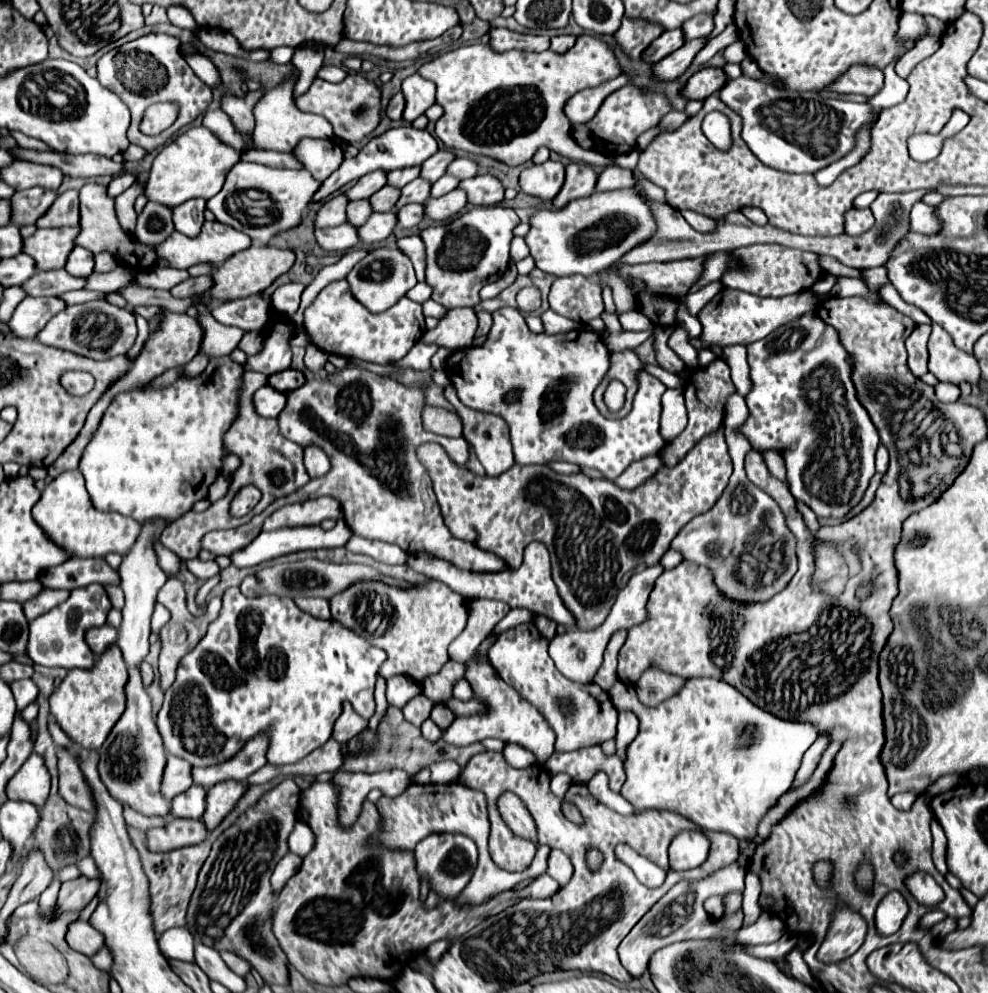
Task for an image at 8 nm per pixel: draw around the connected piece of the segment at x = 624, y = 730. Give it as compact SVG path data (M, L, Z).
M619 711L619 725L617 725L617 757L621 761L625 761L625 753L627 747L631 743L631 739L635 739L639 733L639 719L633 711Z

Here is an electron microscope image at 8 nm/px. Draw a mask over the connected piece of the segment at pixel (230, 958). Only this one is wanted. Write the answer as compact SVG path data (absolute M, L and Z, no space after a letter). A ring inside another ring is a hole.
M221 951L221 959L227 963L227 967L233 971L233 973L237 973L237 975L247 975L249 971L251 971L251 965L245 961L245 959L241 959L239 955L235 955L235 953L231 953L231 951Z

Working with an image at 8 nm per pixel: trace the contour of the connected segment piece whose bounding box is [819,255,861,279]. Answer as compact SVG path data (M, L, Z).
M819 256L819 264L829 274L835 276L857 277L861 279L860 271L854 268L847 267L830 256Z

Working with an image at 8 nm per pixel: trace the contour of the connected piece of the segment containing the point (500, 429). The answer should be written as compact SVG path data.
M451 383L445 387L445 397L447 397L447 401L455 407L457 415L461 417L461 421L463 421L463 437L473 445L473 449L475 449L475 453L477 453L481 465L485 467L487 475L497 477L497 475L501 475L503 471L507 471L509 467L513 467L515 459L513 459L513 451L511 451L511 441L509 441L509 427L507 427L507 423L505 423L501 417L497 417L497 415L491 415L491 413L483 413L483 411L475 411L475 409L465 407L465 405L459 401L457 391L455 391L455 387L453 387Z

